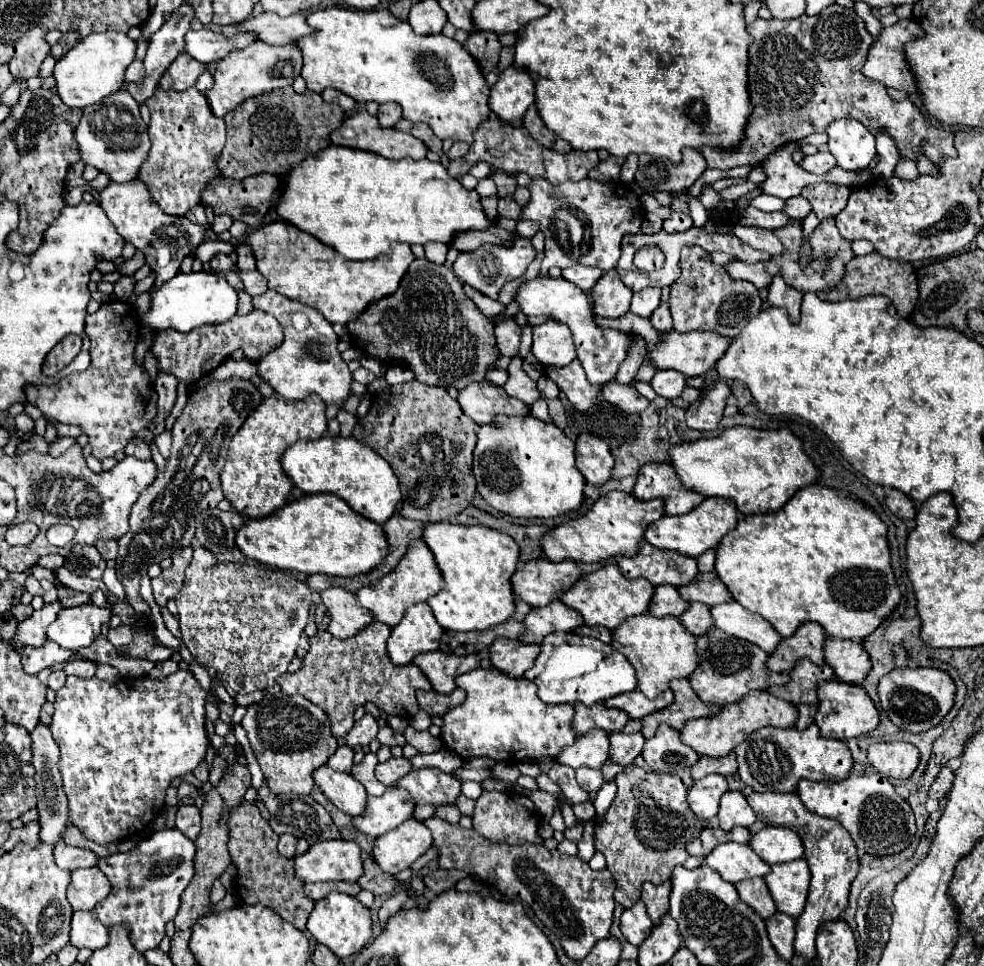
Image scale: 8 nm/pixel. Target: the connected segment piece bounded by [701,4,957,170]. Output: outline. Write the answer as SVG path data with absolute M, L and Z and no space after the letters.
M831 4L817 16L803 14L795 20L757 18L747 26L747 32L753 36L749 44L749 98L753 102L753 114L745 124L745 142L737 150L701 146L709 168L729 170L743 164L755 166L779 146L823 132L827 124L839 118L855 118L871 134L885 132L893 138L899 158L917 160L921 152L937 166L945 158L957 156L953 132L931 124L909 100L893 102L881 82L863 76L861 68L875 38L867 32L853 8Z

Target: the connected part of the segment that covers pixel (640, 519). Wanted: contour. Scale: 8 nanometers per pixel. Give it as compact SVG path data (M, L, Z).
M613 490L601 496L583 516L563 522L561 526L553 528L541 538L541 550L543 556L551 562L561 560L575 560L575 562L603 562L611 556L623 554L623 556L635 556L637 554L637 542L643 540L645 528L663 516L663 500L637 500L631 494Z

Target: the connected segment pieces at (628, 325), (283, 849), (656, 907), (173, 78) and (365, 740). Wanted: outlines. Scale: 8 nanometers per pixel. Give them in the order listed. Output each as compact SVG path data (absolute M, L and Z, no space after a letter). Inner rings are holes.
M630 311L618 319L601 318L594 315L594 320L601 328L620 329L627 333L642 336L649 348L653 348L657 344L659 331L653 328L650 320L641 318Z
M281 834L279 836L279 846L277 846L277 852L285 858L293 858L295 856L295 844L297 844L297 838L293 838L291 834Z
M645 882L641 888L641 900L647 906L647 914L653 924L659 922L659 918L669 910L669 894L671 894L671 882L663 882L659 886Z
M181 52L171 66L165 70L165 74L159 80L159 88L165 90L187 90L189 86L195 86L197 74L201 74L207 66L197 62L195 58L189 58L189 54Z
M365 714L359 722L353 724L353 728L345 736L345 740L347 740L347 744L351 748L355 748L355 746L367 746L377 736L377 730L379 730L379 726L377 726L375 718L371 714Z

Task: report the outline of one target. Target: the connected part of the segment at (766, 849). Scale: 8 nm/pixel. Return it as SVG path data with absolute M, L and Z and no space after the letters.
M765 826L763 830L759 830L751 838L749 846L769 866L783 864L783 862L793 862L797 858L803 858L803 842L789 828Z

